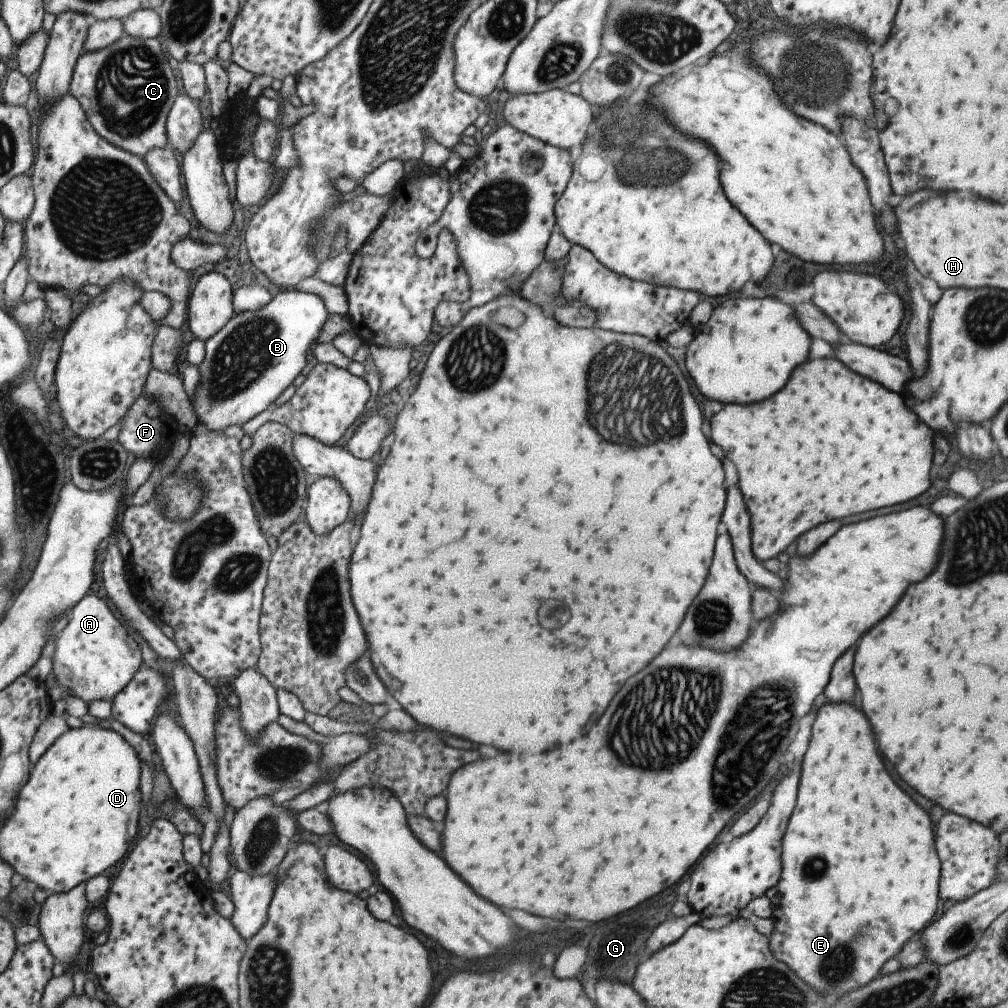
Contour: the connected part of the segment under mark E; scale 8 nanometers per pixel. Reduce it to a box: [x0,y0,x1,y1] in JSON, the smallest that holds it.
[768,704,943,1006]

